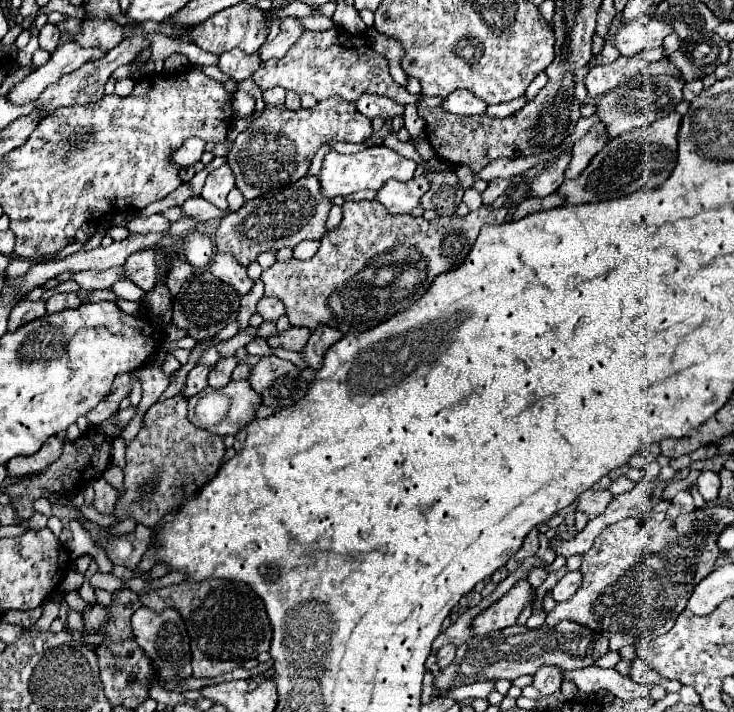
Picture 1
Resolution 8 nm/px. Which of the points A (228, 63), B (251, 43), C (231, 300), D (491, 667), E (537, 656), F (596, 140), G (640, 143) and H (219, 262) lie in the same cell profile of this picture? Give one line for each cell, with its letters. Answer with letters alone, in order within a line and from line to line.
A
B
C
D E
F
G
H

